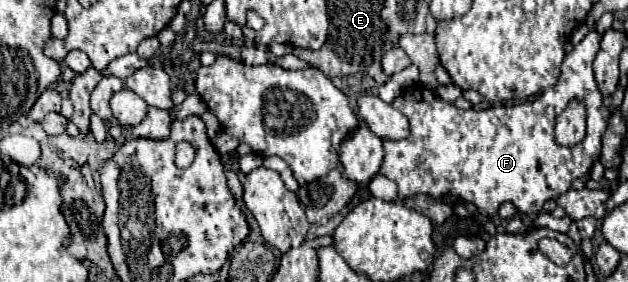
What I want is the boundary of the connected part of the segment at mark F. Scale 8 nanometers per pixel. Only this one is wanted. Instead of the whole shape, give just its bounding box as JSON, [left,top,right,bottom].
[381,31,609,215]

